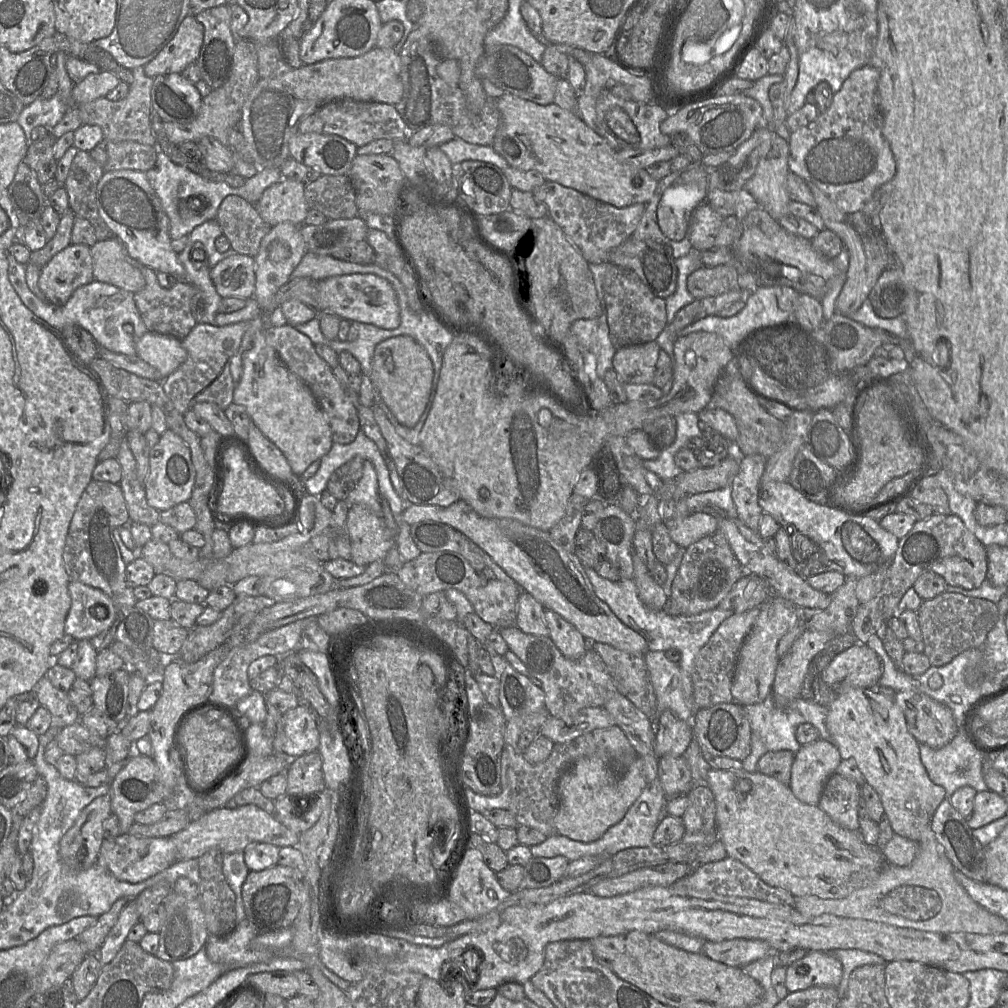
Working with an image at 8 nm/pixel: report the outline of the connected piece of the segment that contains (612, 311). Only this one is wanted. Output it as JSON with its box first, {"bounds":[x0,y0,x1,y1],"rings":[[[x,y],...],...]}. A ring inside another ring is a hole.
{"bounds":[603,266,668,349],"rings":[[[611,266],[605,274],[603,290],[609,336],[616,349],[656,341],[668,325],[665,300],[655,296],[633,271]]]}

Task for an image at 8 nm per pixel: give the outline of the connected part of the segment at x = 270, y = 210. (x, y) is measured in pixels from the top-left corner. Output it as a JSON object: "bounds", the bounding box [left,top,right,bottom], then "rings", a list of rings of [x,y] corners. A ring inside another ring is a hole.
{"bounds":[255,177,309,227],"rings":[[[282,177],[263,192],[255,206],[258,214],[271,227],[282,222],[302,226],[309,211],[305,187],[301,182]]]}

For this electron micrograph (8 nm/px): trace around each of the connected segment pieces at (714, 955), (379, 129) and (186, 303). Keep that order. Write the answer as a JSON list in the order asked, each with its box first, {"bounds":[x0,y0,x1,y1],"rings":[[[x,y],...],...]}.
[{"bounds":[701,939,774,968],"rings":[[[732,939],[721,942],[705,942],[701,954],[716,962],[742,968],[774,954],[774,951],[763,941]]]},{"bounds":[317,99,409,147],"rings":[[[339,99],[323,105],[317,113],[323,121],[323,133],[338,135],[357,147],[378,139],[408,141],[409,138],[403,119],[391,104]]]},{"bounds":[133,260,198,339],"rings":[[[135,260],[133,263],[140,269],[146,282],[140,291],[134,293],[133,298],[147,330],[184,339],[198,324],[192,308],[192,299],[197,289],[185,280],[178,280],[171,288],[164,288],[159,284],[153,269]]]}]

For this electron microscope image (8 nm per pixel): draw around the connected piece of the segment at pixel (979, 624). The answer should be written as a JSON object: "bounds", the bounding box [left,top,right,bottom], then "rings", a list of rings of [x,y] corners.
{"bounds":[916,591,999,667],"rings":[[[946,591],[933,599],[924,600],[916,615],[922,633],[924,654],[931,666],[935,667],[948,664],[968,649],[981,647],[988,632],[999,619],[997,604],[986,599]]]}

